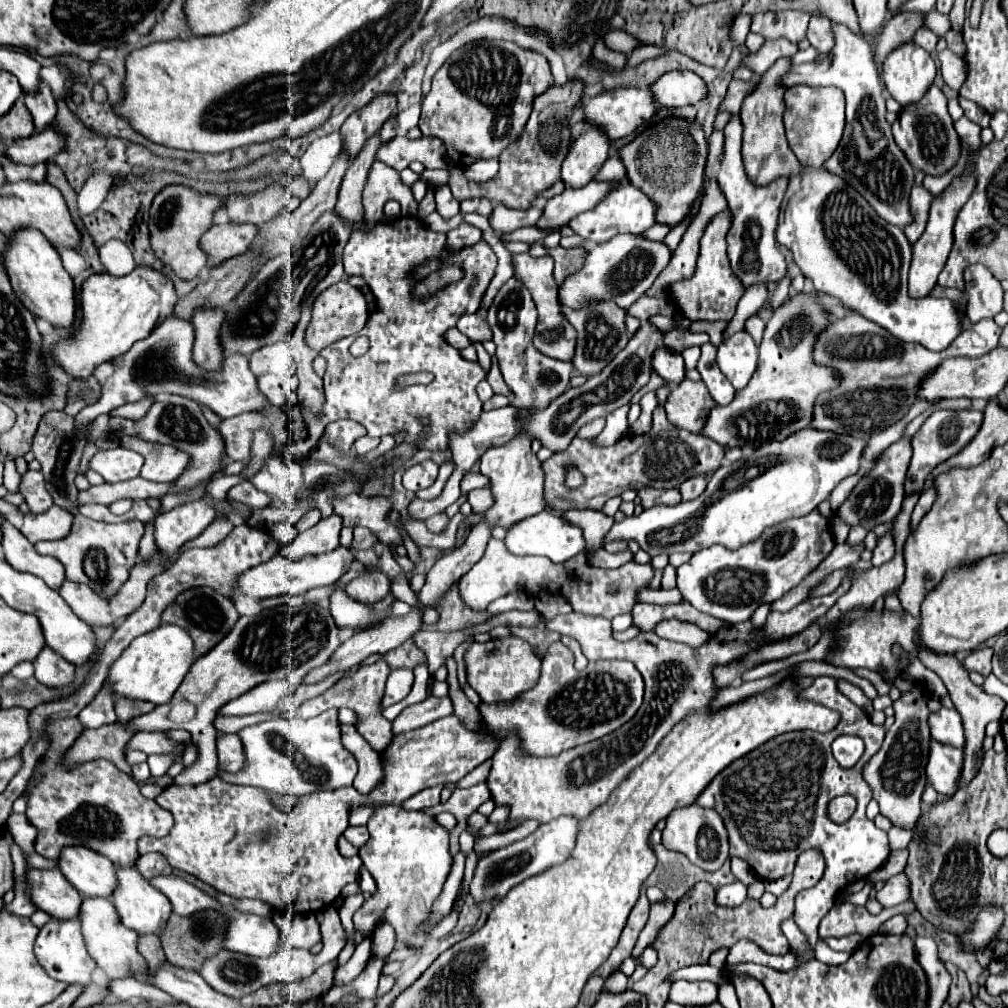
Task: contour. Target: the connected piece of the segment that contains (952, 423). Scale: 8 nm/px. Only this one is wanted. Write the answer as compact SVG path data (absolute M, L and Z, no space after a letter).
M966 409L966 411L958 411L958 413L950 413L950 411L936 411L932 413L924 425L920 427L920 431L912 437L912 447L914 447L914 455L908 467L908 475L906 475L906 493L912 491L922 491L926 487L926 477L928 473L942 461L954 457L956 453L960 453L966 443L972 441L972 437L978 433L980 425L982 425L982 411L974 411L974 409Z

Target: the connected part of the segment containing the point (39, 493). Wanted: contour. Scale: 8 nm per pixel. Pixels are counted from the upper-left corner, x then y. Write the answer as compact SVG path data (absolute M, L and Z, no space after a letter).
M26 471L20 483L20 493L26 497L32 513L46 513L52 507L52 497L44 487L44 477L40 471Z

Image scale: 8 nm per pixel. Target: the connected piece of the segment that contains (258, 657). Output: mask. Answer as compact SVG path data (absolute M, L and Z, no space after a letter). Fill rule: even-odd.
M304 603L302 607L292 607L286 611L276 609L276 611L262 611L254 617L240 617L234 629L214 649L210 649L206 655L194 661L190 673L184 677L182 685L178 687L178 693L174 693L168 705L158 705L154 707L154 711L142 717L136 717L126 725L130 725L136 731L164 731L164 727L188 729L192 733L192 741L198 745L198 759L190 767L186 767L174 779L174 783L200 785L202 781L212 779L218 767L216 763L218 735L212 725L218 709L264 681L286 679L292 687L296 687L298 683L302 683L306 673L326 665L340 645L342 645L342 639L338 635L338 627L330 611L322 607L320 603ZM182 699L196 707L196 715L190 723L176 725L168 719L168 713Z

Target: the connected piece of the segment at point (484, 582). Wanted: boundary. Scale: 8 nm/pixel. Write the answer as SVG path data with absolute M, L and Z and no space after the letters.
M490 539L484 557L460 579L460 595L462 599L476 611L486 609L494 599L504 597L512 591L526 591L534 593L538 591L538 585L544 585L550 593L564 595L574 611L586 613L586 615L600 615L606 619L614 619L616 615L630 613L636 603L636 593L640 587L646 587L648 581L654 577L652 567L630 563L628 567L618 569L594 569L586 565L586 555L576 557L574 561L566 561L562 565L554 565L546 557L518 557L508 553L504 549L504 543L498 539Z

